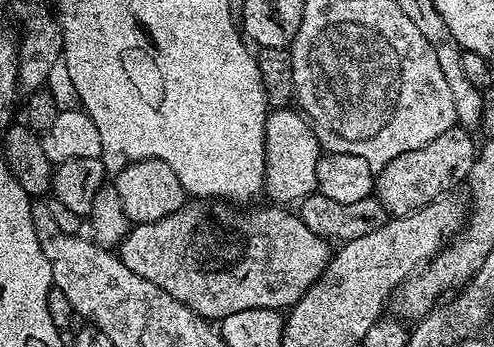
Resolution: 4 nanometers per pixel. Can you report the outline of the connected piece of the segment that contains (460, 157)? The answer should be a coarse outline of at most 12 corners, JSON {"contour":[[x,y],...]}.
{"contour":[[461,125],[392,157],[374,180],[387,216],[465,184],[476,142]]}

